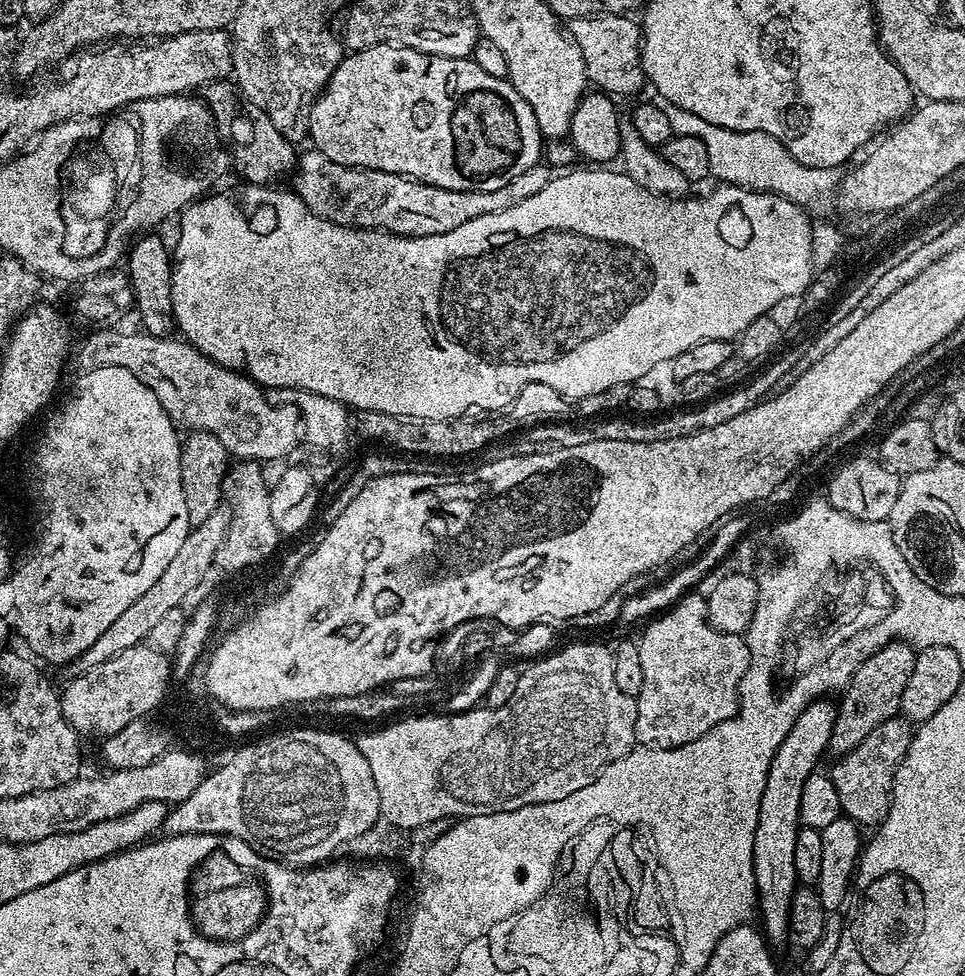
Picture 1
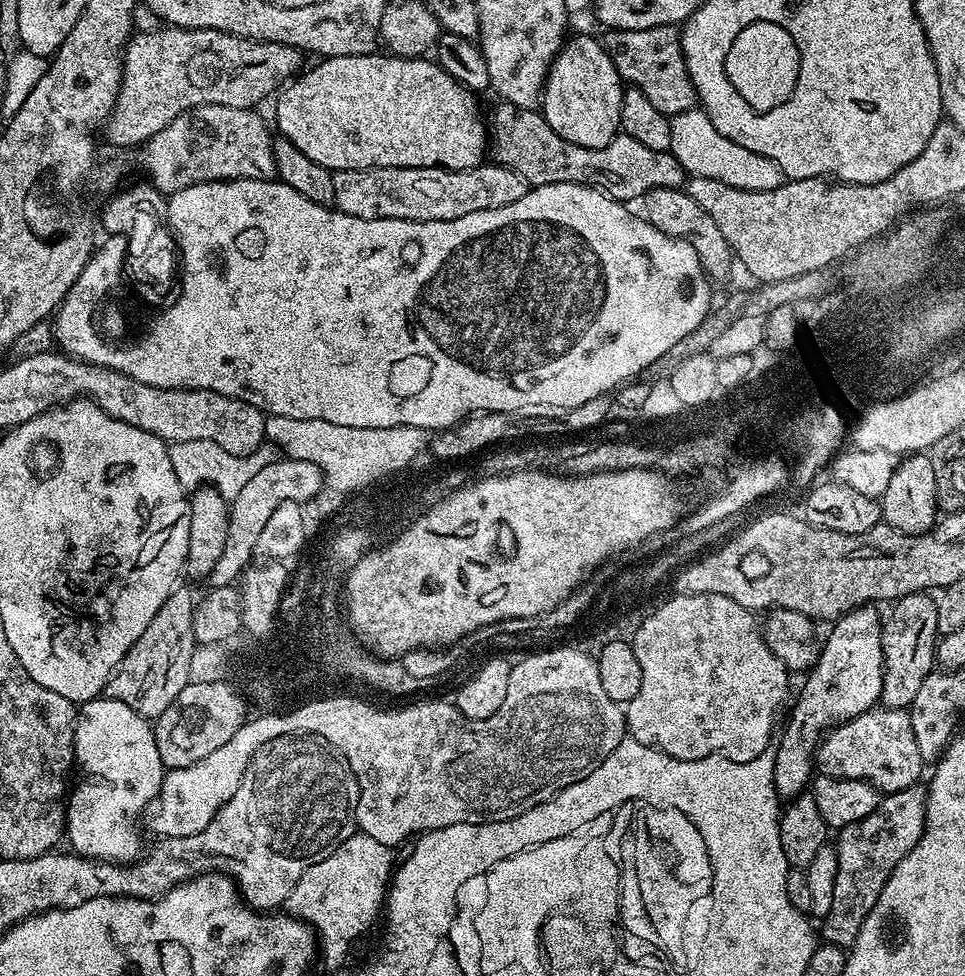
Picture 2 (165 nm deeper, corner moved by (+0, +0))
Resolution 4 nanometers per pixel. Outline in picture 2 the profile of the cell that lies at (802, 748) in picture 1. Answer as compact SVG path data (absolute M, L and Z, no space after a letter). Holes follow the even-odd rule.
M865 606L854 608L844 613L831 625L828 637L824 640L824 646L819 649L815 663L809 668L804 677L804 685L800 688L800 697L788 716L788 725L784 733L775 741L776 757L774 758L774 786L776 795L780 798L795 798L809 787L814 776L814 761L816 758L816 746L820 743L825 732L833 729L838 724L844 724L852 720L858 714L869 712L880 704L882 688L882 674L884 673L884 655L882 654L882 627L881 613L875 612L875 607Z

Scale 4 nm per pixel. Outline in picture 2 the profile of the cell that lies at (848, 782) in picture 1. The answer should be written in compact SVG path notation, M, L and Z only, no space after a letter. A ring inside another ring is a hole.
M877 706L858 714L854 719L838 724L835 728L824 733L821 741L816 746L816 758L814 768L821 776L830 778L850 778L861 780L870 786L874 786L881 794L906 790L910 786L920 784L920 775L924 772L926 761L919 753L914 731L910 724L910 712L903 708L885 708Z

